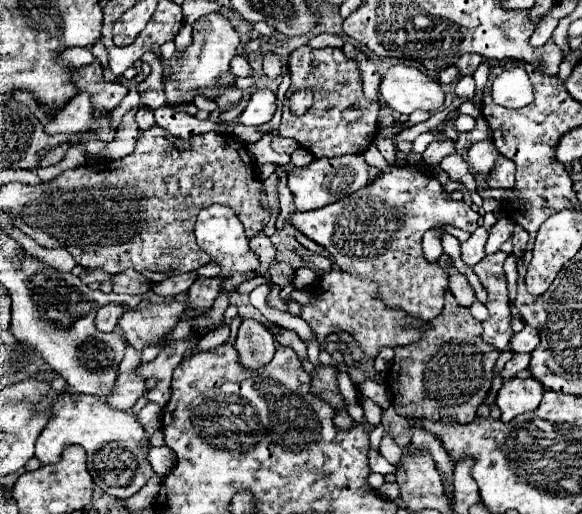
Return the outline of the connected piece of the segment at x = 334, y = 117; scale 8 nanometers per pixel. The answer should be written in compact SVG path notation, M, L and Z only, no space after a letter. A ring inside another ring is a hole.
M300 46L294 50L288 58L288 70L290 70L290 90L286 94L286 102L282 108L282 122L278 126L278 136L288 136L300 142L302 148L312 152L316 158L336 158L344 154L360 154L364 152L376 136L378 128L378 102L370 102L362 94L362 76L356 60L346 58L346 54L340 48L320 48L314 50L310 46ZM308 88L314 92L314 104L312 108L296 116L288 108L288 98L300 90ZM346 108L358 108L360 118L356 122L346 122L342 118L342 112Z

